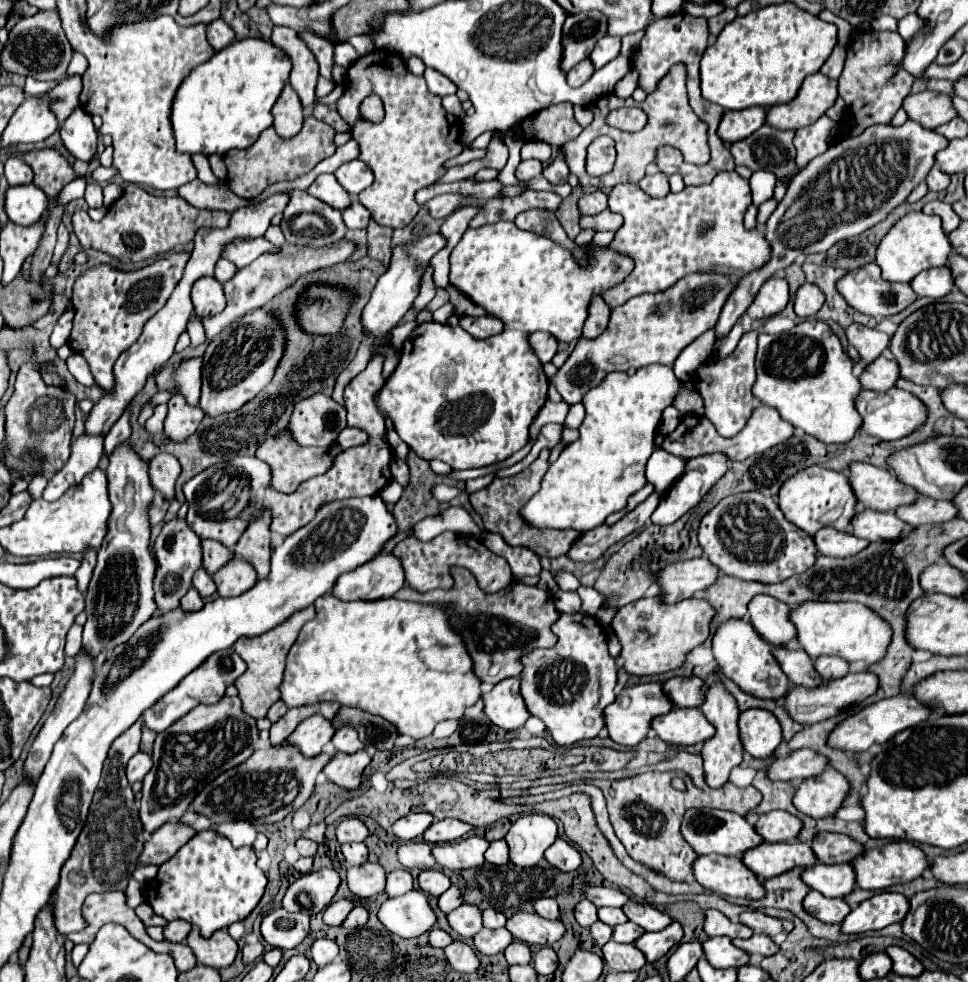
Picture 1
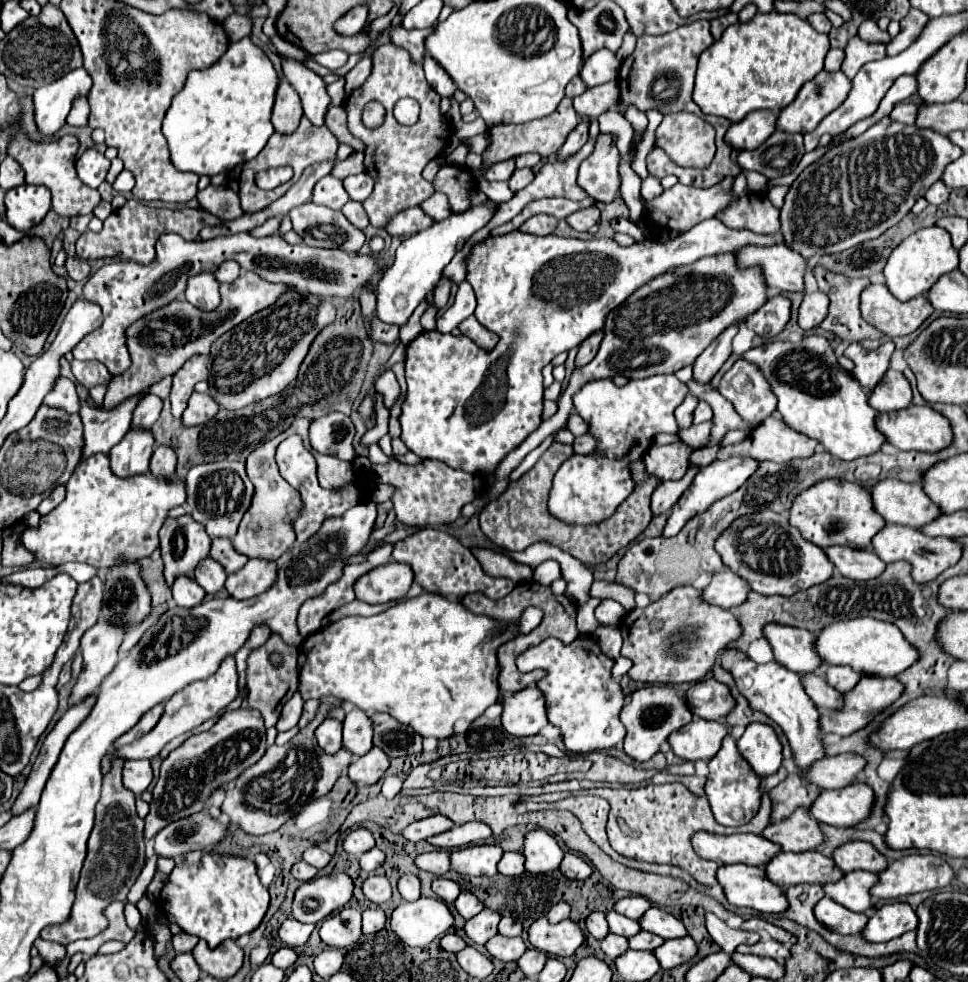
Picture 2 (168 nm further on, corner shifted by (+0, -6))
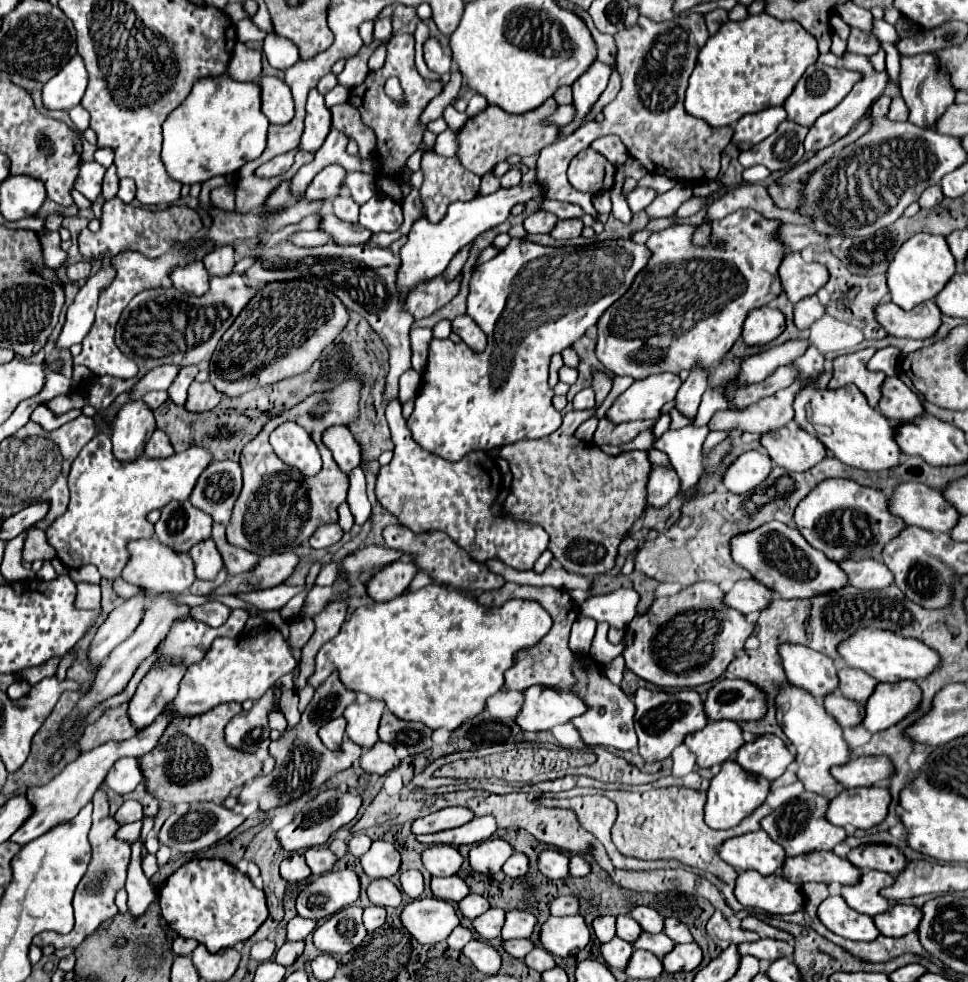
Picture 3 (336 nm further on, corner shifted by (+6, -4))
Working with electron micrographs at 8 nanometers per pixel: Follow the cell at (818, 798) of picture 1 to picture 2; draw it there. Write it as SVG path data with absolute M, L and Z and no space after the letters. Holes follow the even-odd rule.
M853 782L837 790L821 790L811 804L811 816L829 826L855 826L869 816L873 790L863 782Z

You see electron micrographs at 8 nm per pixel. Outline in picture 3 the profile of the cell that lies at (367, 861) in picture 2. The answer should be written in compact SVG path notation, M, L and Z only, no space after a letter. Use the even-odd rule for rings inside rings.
M377 840L369 848L369 852L361 858L361 866L363 866L365 874L369 878L373 878L373 880L391 878L391 876L395 876L399 872L401 856L399 856L393 842Z

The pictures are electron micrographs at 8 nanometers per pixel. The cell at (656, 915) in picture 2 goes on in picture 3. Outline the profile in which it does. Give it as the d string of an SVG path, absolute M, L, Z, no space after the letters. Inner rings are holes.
M665 918L665 934L675 942L675 944L687 944L693 942L693 936L689 932L689 928L679 922L677 918Z

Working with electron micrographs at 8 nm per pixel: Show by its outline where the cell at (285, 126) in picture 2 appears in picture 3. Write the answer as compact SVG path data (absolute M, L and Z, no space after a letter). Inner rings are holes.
M261 76L261 112L267 116L271 124L287 124L293 118L293 98L291 88L275 78L275 76Z

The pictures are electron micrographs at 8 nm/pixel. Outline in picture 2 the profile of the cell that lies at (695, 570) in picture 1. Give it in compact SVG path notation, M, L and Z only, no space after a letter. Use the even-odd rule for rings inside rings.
M725 568L711 576L711 582L701 590L701 598L707 604L733 608L739 602L743 602L743 598L747 598L749 590L751 588L747 586L747 582L743 582L743 578Z

